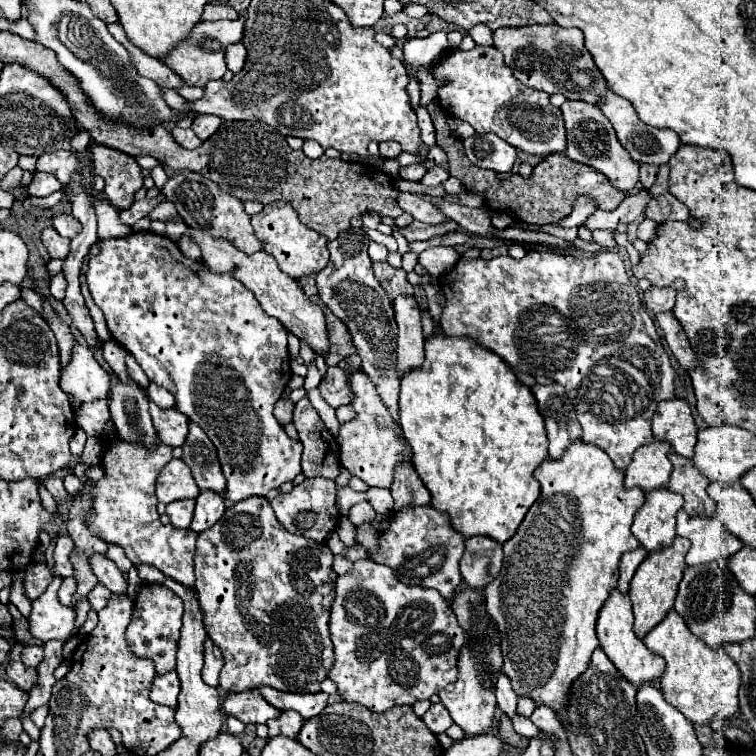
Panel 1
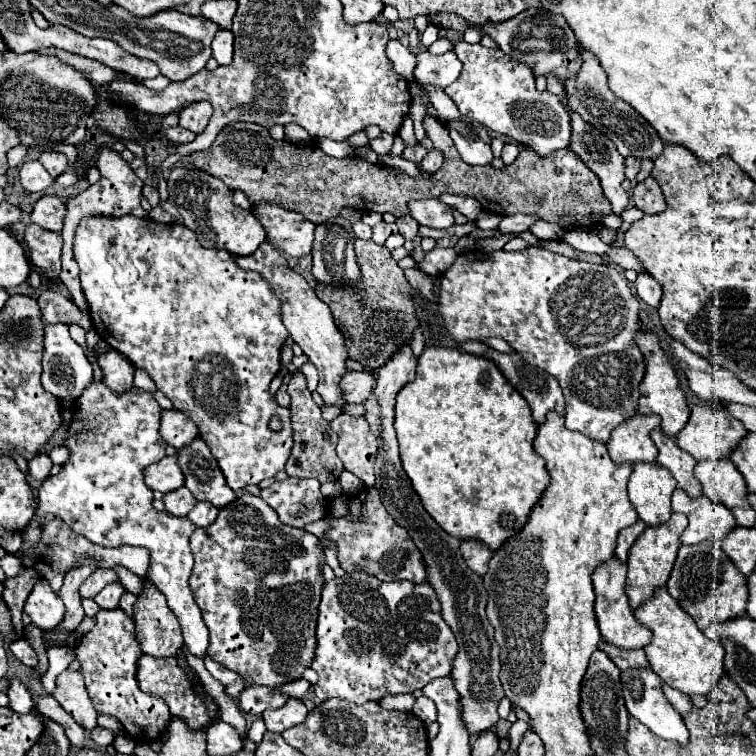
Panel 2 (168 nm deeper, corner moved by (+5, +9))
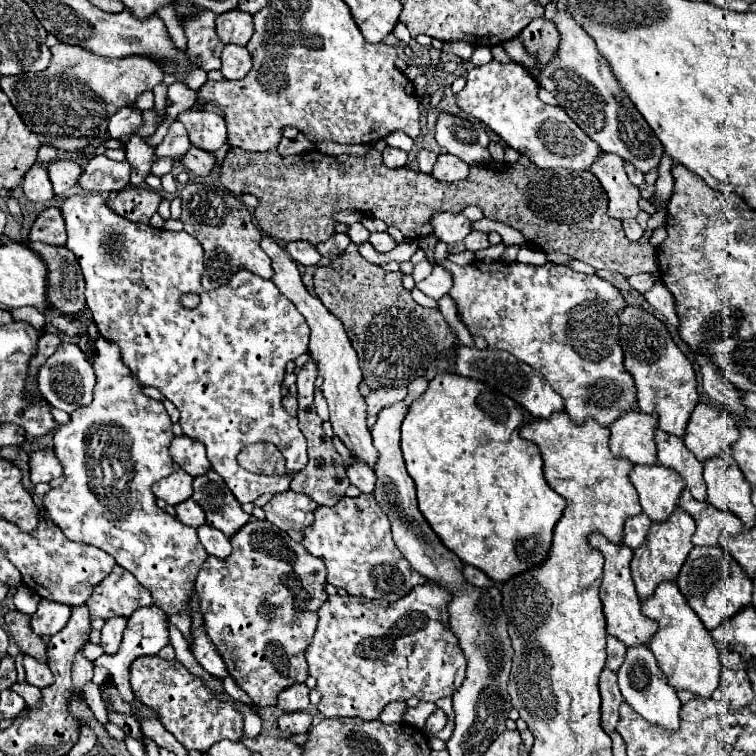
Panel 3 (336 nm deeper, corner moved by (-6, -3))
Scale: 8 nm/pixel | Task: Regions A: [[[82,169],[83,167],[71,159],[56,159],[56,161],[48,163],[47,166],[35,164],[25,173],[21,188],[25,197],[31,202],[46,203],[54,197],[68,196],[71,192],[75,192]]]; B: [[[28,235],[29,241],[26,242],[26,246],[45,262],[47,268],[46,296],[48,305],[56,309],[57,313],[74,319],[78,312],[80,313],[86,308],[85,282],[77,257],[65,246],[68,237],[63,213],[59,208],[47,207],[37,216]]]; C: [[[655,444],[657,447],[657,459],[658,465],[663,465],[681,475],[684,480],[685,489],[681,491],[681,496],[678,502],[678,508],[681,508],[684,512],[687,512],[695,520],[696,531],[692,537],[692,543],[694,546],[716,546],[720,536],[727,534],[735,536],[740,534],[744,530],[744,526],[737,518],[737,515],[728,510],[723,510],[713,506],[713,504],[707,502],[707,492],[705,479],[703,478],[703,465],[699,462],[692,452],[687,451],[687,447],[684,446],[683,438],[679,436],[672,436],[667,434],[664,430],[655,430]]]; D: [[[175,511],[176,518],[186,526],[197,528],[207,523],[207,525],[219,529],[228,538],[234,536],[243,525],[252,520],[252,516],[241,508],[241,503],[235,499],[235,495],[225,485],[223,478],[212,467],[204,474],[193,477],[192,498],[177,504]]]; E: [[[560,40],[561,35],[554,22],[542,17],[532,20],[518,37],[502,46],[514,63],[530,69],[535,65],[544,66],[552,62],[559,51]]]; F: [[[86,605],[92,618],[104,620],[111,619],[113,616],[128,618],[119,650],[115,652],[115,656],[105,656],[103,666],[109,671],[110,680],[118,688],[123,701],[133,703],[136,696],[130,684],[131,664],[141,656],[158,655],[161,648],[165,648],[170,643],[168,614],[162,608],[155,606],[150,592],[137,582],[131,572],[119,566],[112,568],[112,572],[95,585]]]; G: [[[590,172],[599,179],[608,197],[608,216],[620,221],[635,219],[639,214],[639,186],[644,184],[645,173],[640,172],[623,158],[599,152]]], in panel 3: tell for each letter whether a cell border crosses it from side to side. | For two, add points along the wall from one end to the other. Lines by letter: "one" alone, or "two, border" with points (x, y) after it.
A: two, border (47, 166), (48, 180), (56, 196)
B: two, border (29, 241), (38, 240), (64, 246)
C: two, border (686, 486), (687, 490), (696, 499), (706, 501)
D: two, border (191, 499), (204, 513), (206, 522)
E: two, border (518, 36), (524, 49), (537, 64)
F: two, border (153, 604), (136, 608), (128, 616), (128, 619)
G: two, border (625, 162), (624, 171), (626, 176), (638, 187)

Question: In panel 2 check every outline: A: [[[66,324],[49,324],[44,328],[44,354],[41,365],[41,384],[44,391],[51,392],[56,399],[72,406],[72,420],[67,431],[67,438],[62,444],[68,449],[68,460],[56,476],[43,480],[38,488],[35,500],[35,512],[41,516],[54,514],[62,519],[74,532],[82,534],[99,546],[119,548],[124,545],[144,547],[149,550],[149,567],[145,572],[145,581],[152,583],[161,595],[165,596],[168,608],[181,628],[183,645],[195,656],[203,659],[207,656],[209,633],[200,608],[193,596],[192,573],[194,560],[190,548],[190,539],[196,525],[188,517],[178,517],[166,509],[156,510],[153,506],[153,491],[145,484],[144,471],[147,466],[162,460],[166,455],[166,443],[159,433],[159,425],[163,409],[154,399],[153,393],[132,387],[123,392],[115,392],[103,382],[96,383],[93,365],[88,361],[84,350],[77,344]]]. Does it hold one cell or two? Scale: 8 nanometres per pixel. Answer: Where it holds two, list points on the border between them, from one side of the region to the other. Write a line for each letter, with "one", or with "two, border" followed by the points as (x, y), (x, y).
A: two, border (92, 378), (80, 392), (73, 405)

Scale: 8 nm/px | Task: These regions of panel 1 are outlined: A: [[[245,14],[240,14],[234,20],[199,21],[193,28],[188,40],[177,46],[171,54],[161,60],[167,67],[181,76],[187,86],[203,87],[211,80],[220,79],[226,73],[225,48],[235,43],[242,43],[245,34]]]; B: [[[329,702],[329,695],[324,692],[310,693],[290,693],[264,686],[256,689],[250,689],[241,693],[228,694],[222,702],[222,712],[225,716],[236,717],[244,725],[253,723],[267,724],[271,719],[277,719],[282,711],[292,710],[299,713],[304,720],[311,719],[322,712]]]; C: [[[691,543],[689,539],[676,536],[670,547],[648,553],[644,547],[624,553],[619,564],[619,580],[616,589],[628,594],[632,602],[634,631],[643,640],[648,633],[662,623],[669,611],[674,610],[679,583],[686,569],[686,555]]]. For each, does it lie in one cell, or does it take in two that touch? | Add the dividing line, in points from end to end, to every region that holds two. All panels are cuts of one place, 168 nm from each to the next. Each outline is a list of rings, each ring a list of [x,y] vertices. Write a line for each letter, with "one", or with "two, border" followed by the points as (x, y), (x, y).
A: one
B: two, border (258, 688), (258, 691), (281, 711)
C: two, border (648, 553), (634, 572), (630, 580), (628, 593)

